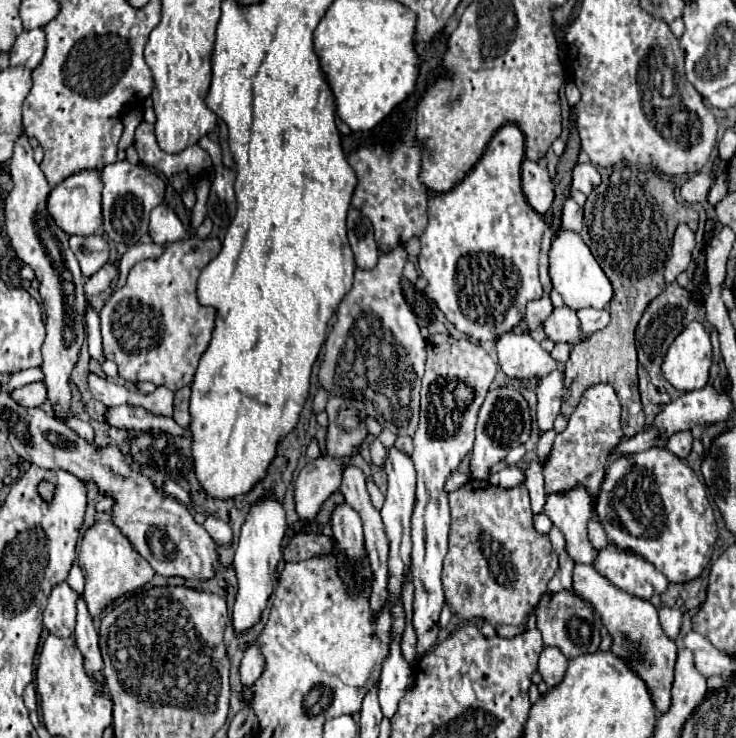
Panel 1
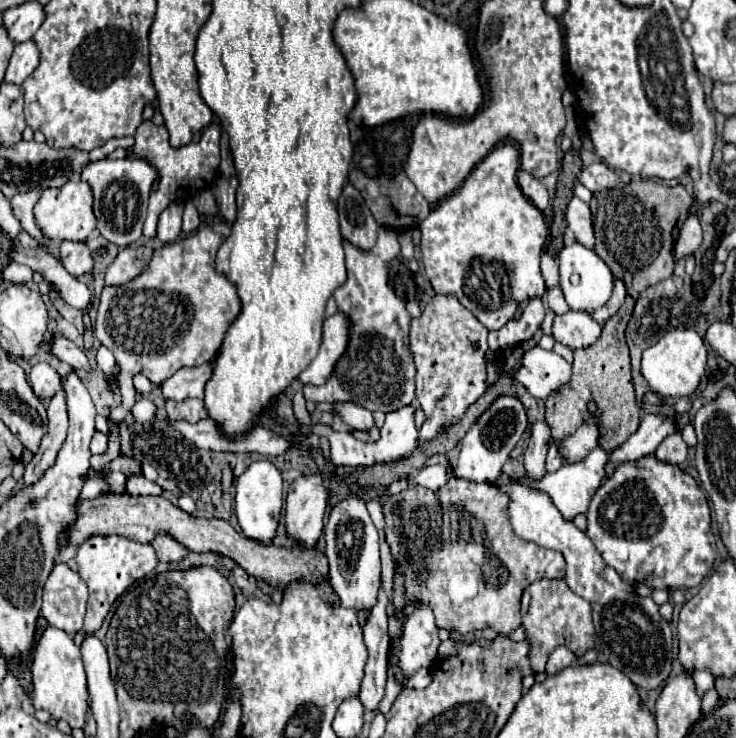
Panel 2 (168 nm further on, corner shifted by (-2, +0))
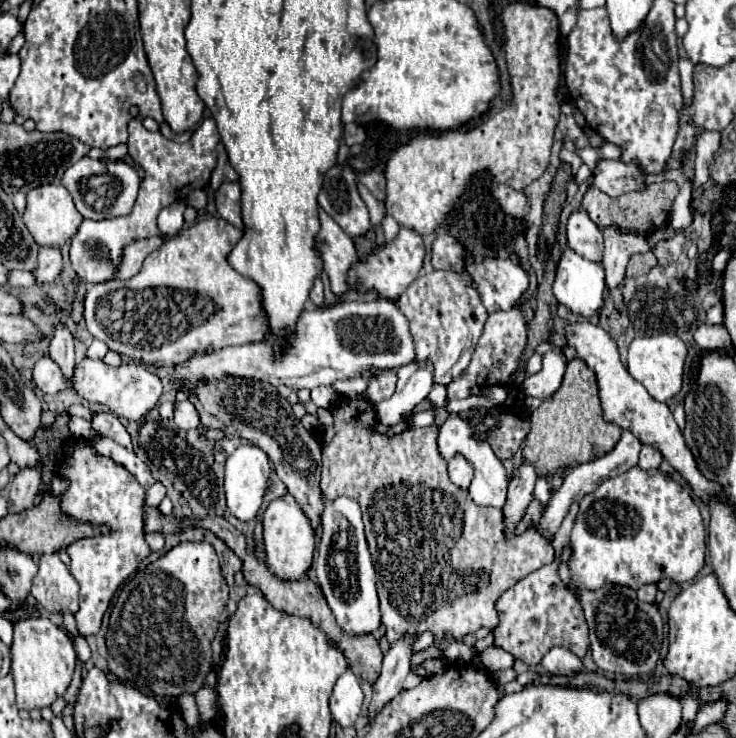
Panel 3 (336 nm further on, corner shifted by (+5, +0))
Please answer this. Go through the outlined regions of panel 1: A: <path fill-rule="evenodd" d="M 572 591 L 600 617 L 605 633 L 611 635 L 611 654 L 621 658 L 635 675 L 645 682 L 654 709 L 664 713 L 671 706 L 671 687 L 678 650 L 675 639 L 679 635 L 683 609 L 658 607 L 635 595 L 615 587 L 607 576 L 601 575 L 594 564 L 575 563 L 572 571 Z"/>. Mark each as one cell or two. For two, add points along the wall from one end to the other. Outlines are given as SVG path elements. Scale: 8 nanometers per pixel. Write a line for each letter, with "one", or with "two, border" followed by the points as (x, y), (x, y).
A: two, border (658, 610), (657, 618), (662, 630), (674, 640)

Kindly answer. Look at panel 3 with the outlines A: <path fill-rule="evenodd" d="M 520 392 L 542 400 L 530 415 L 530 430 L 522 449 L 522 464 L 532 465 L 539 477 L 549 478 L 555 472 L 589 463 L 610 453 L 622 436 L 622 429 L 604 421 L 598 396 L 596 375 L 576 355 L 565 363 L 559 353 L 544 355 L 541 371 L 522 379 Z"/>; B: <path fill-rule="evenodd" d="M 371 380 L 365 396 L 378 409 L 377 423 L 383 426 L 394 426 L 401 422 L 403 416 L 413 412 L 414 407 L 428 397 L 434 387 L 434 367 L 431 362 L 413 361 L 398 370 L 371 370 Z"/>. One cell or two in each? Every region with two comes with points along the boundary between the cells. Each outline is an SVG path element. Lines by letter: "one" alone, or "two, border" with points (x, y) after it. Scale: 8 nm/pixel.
A: two, border (567, 363), (559, 386), (550, 396), (542, 400)
B: two, border (396, 370), (396, 382), (393, 393), (382, 400), (377, 407)

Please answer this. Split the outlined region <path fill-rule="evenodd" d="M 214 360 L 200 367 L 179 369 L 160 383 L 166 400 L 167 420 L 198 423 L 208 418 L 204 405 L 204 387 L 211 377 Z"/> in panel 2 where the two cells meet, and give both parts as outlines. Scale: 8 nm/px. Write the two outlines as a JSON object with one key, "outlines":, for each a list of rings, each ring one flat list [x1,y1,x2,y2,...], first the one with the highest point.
{"outlines":[[[214,360,200,367,185,367,179,369,160,383,165,400,181,401,189,398,204,398,206,381,211,377]],[[189,398,181,401,166,400,167,420,182,420,198,423,208,418,204,398]]]}

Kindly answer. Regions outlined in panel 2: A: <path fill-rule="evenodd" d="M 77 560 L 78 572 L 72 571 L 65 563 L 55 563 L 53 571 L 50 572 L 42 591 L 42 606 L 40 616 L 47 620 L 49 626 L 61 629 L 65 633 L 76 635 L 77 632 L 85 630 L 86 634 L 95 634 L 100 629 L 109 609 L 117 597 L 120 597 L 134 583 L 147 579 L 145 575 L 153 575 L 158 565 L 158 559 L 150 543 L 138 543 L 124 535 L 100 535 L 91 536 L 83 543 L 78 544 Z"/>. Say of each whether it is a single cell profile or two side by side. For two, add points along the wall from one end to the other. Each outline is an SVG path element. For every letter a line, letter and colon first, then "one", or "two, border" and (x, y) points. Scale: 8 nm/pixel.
A: two, border (78, 572), (87, 588), (83, 629)

